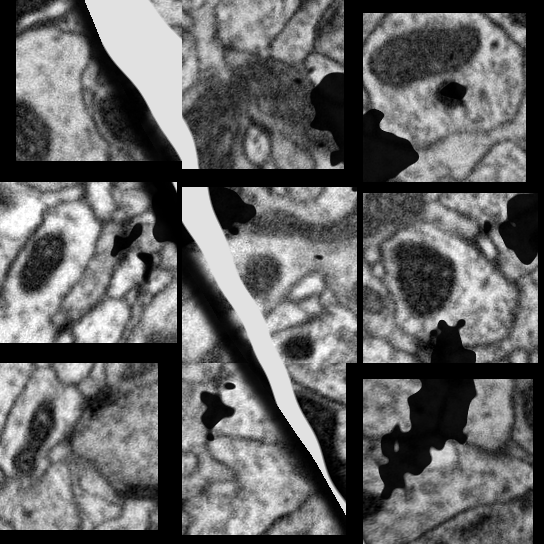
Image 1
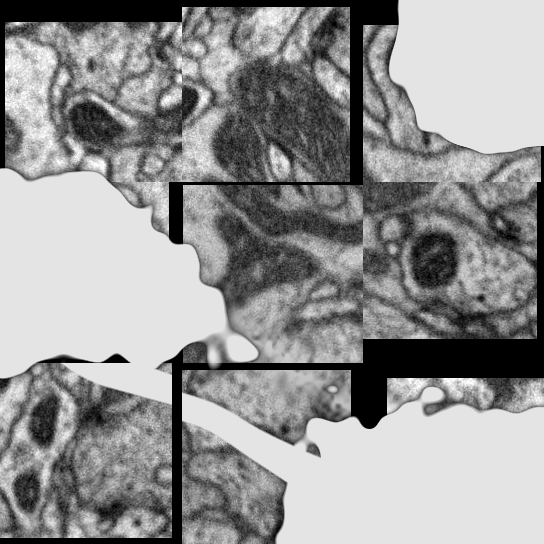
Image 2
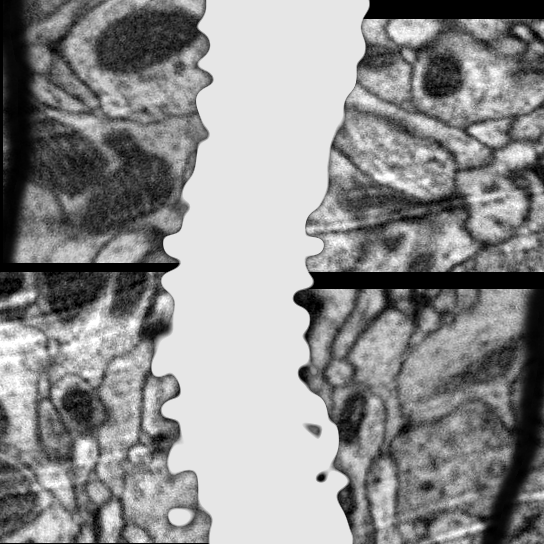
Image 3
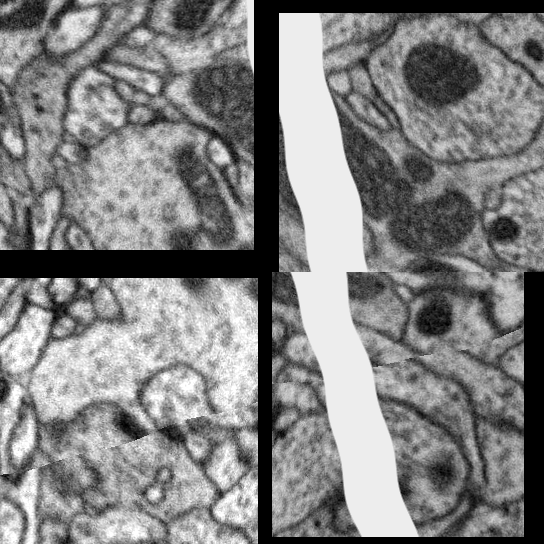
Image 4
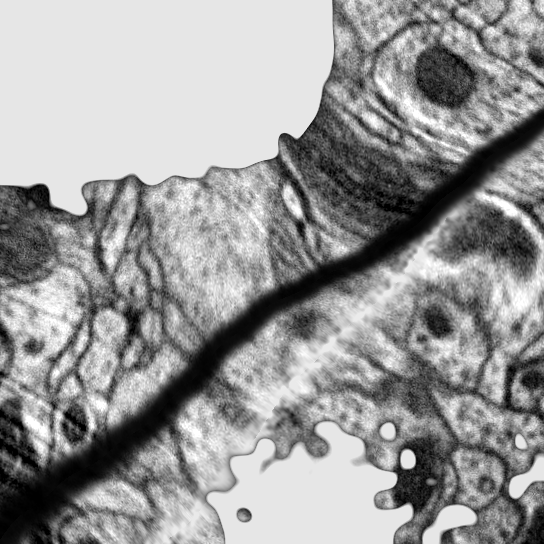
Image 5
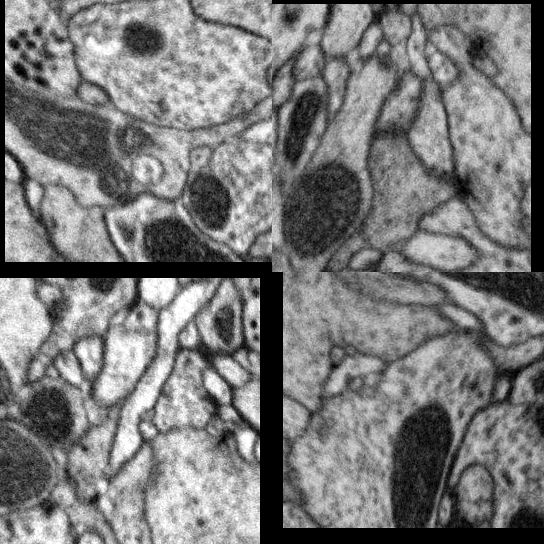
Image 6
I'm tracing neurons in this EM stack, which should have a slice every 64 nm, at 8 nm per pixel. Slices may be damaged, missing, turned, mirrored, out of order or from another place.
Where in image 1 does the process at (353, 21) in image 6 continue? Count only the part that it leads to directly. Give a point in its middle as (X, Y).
(99, 333)

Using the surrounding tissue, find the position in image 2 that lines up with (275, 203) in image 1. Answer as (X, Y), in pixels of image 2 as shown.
(306, 200)

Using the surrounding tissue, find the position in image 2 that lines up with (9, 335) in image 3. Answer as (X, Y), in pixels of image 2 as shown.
(25, 47)

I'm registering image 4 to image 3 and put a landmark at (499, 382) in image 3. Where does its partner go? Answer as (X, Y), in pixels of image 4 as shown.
(138, 389)

